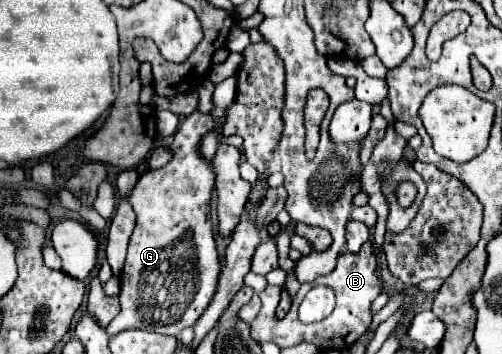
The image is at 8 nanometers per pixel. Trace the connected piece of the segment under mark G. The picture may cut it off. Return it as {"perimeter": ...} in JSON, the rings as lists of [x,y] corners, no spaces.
{"perimeter":[[[194,111],[186,117],[168,147],[172,151],[170,163],[164,169],[144,173],[130,193],[136,227],[120,275],[122,311],[106,327],[110,335],[126,327],[180,335],[184,327],[192,327],[200,319],[216,293],[222,265],[210,221],[214,167],[200,153],[200,141],[212,127],[210,113]]]}

